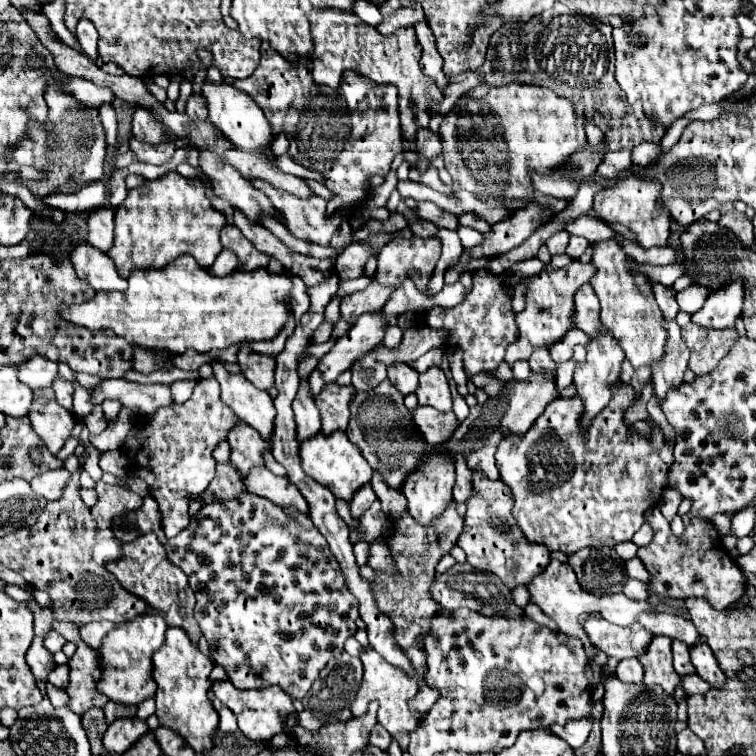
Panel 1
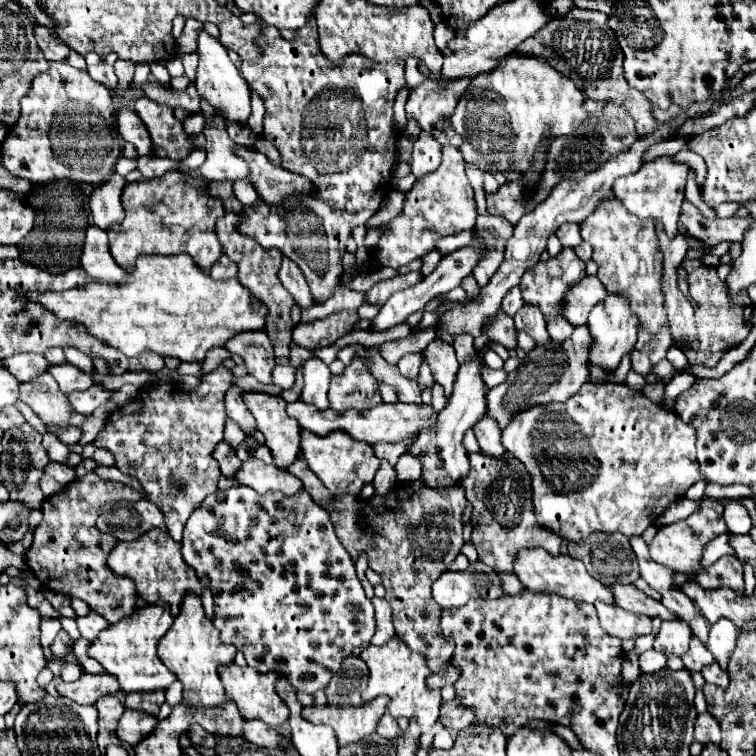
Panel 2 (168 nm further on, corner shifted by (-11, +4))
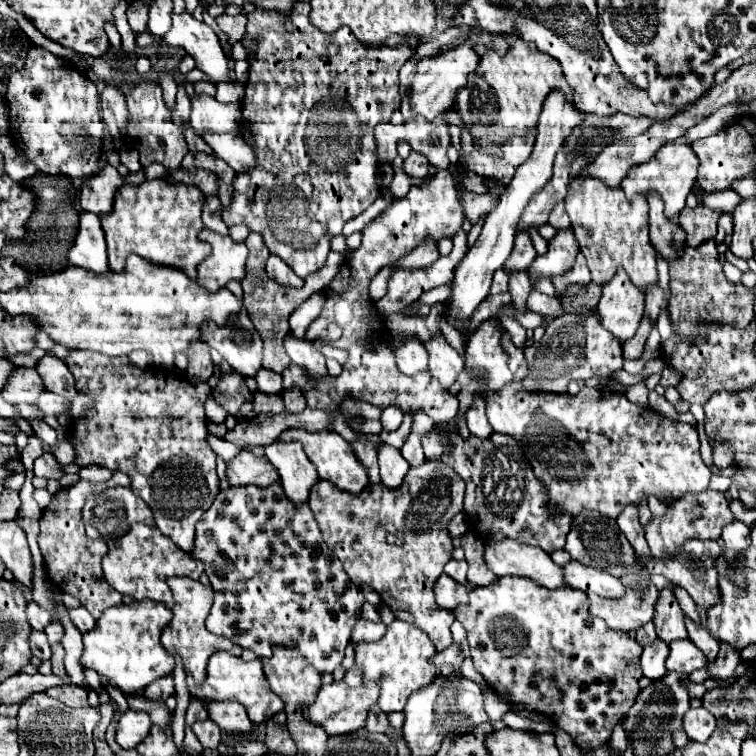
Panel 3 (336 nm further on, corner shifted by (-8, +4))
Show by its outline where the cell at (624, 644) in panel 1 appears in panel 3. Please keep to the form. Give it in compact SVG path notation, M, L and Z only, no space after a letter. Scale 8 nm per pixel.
M634 565L634 569L626 569L624 575L620 575L620 581L624 581L628 595L616 601L608 601L592 593L588 595L590 613L604 619L612 629L634 631L636 627L652 619L650 605L656 603L658 589L652 583L650 573L640 565Z

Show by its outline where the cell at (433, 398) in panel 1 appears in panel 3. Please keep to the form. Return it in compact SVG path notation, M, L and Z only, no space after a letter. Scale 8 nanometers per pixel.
M442 333L430 337L426 341L426 349L430 353L430 373L444 387L450 387L456 381L456 377L464 371L464 359L458 355L454 347L450 347Z

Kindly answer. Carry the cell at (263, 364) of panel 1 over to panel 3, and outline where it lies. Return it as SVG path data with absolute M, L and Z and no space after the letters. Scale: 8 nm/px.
M210 321L200 325L200 331L200 339L212 349L216 349L238 373L250 377L262 367L262 341L252 325L234 327L216 325Z

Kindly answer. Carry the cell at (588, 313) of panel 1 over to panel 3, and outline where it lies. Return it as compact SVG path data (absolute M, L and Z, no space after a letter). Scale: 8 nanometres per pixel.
M536 289L530 291L526 303L528 303L528 309L530 309L530 311L540 313L540 315L546 315L546 317L560 317L560 315L564 313L562 303L560 303L556 297L542 295L542 293L538 293Z

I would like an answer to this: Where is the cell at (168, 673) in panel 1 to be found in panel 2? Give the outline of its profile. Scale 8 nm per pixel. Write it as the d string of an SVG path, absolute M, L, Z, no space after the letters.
M189 593L187 601L181 605L181 613L175 617L169 633L165 633L163 641L159 641L159 659L163 665L175 673L175 677L183 683L183 701L187 707L195 709L215 709L229 701L217 669L221 665L231 665L237 649L233 645L225 645L219 639L217 629L209 619L205 619L201 599Z

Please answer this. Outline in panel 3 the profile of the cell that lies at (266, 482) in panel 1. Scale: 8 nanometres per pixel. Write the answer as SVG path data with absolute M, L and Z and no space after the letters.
M240 451L226 467L226 479L230 485L272 485L278 481L274 465L266 457L258 457L252 451Z

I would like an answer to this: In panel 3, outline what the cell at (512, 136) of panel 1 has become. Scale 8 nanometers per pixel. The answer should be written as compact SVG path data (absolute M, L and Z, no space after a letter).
M508 35L506 41L508 51L504 55L494 51L490 45L484 43L474 45L480 63L478 69L470 73L468 85L458 93L456 101L456 109L464 125L484 145L486 137L500 137L500 141L506 141L506 137L510 135L528 133L528 129L536 127L536 117L540 115L544 97L554 87L560 87L566 97L572 97L572 89L566 83L560 63L554 57L540 53L534 45L528 45L514 35L512 37Z

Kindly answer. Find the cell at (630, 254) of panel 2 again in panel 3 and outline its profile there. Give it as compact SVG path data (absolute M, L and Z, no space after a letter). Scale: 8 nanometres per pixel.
M576 175L570 185L568 185L568 195L566 195L566 213L570 215L572 229L576 233L576 239L580 243L580 251L588 261L588 267L592 271L592 281L594 283L608 283L614 277L614 271L622 265L626 273L630 275L632 283L640 287L642 291L646 285L656 281L656 251L648 239L648 203L646 197L636 197L634 203L630 203L622 191L622 187L608 187L600 179L594 177L584 177Z

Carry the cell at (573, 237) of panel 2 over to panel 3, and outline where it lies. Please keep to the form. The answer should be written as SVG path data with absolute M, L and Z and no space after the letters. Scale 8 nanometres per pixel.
M558 203L558 205L550 211L550 219L548 219L548 223L550 223L554 229L568 229L568 227L570 227L568 213L564 211L564 203Z

